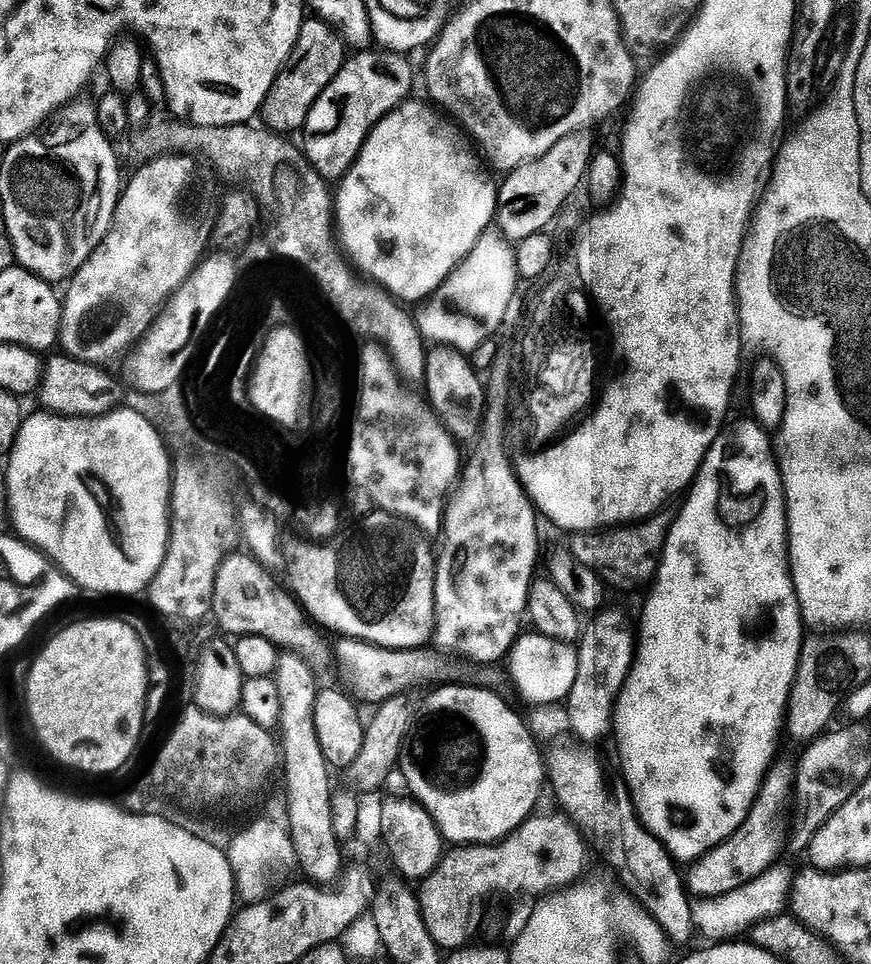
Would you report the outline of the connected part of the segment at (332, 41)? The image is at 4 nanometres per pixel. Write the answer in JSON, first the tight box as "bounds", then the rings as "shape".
{"bounds":[259,19,346,133],"shape":[[[305,19],[298,34],[298,42],[292,51],[292,57],[285,62],[284,69],[278,74],[270,94],[266,94],[264,105],[260,108],[259,115],[262,120],[264,116],[265,129],[269,133],[299,133],[310,118],[310,110],[314,102],[322,98],[326,86],[330,86],[330,82],[334,82],[336,75],[344,69],[346,44],[341,33],[324,20],[313,19]]]}

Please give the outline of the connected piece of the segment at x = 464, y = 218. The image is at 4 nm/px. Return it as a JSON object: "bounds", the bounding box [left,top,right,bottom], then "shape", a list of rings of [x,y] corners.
{"bounds":[334,103,498,302],"shape":[[[412,103],[401,104],[400,107],[379,120],[368,136],[368,140],[360,152],[360,157],[352,165],[347,176],[339,183],[340,193],[336,192],[334,196],[334,219],[338,225],[338,236],[342,241],[343,249],[356,266],[358,264],[368,275],[373,276],[370,278],[377,285],[391,293],[400,302],[405,302],[404,300],[427,301],[443,286],[453,270],[474,250],[475,244],[483,238],[485,232],[493,227],[498,216],[497,181],[492,181],[491,174],[484,169],[485,161],[482,159],[481,153],[474,147],[473,141],[466,135],[463,127],[457,126],[443,111],[437,110],[431,103],[428,103],[429,105]]]}

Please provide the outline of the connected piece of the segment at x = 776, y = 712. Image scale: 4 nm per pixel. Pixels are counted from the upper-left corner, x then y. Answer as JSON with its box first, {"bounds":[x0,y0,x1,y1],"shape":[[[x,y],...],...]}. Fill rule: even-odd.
{"bounds":[614,422,806,862],"shape":[[[749,422],[749,424],[736,424],[736,425],[734,425],[734,426],[733,426],[733,428],[731,428],[731,426],[728,426],[728,427],[725,427],[725,428],[724,428],[724,429],[723,429],[723,431],[721,431],[721,433],[720,433],[720,437],[719,437],[719,438],[717,438],[717,440],[715,440],[715,442],[713,442],[713,443],[712,443],[712,445],[711,445],[711,446],[710,446],[710,450],[709,450],[709,451],[708,451],[708,453],[707,453],[707,454],[706,454],[706,458],[705,458],[705,459],[704,459],[704,461],[703,461],[703,462],[702,462],[702,466],[701,466],[701,467],[700,467],[700,471],[699,471],[699,472],[697,472],[697,473],[696,473],[696,478],[695,478],[695,481],[694,481],[694,483],[693,483],[693,484],[692,484],[692,485],[691,485],[691,488],[690,488],[690,491],[689,491],[689,492],[688,492],[688,493],[687,493],[687,496],[688,496],[688,495],[689,495],[689,496],[688,496],[688,501],[686,501],[686,502],[685,502],[685,504],[684,504],[684,509],[682,509],[682,510],[681,510],[681,512],[680,512],[680,517],[678,517],[678,518],[677,518],[677,520],[676,520],[676,521],[674,521],[674,522],[673,522],[673,524],[672,524],[672,521],[671,521],[671,524],[670,524],[670,527],[669,527],[669,528],[668,528],[668,529],[667,529],[667,532],[666,532],[666,539],[665,539],[665,542],[664,542],[664,549],[663,549],[663,551],[662,551],[662,559],[661,559],[661,560],[660,560],[660,561],[659,561],[659,564],[658,564],[658,575],[657,575],[657,576],[656,576],[656,577],[655,577],[655,580],[654,580],[654,583],[653,583],[653,584],[652,584],[652,585],[651,585],[651,588],[652,588],[652,587],[653,587],[653,588],[652,588],[652,593],[650,593],[650,594],[649,594],[649,596],[648,596],[648,601],[646,601],[646,602],[645,602],[645,604],[644,604],[644,613],[642,613],[642,614],[641,614],[641,616],[640,616],[640,622],[639,622],[639,618],[638,618],[638,643],[637,643],[637,644],[636,644],[636,645],[635,645],[635,660],[634,660],[634,661],[633,661],[633,663],[632,663],[632,668],[631,668],[631,669],[630,669],[630,670],[629,670],[629,674],[628,674],[628,677],[627,677],[627,678],[626,678],[626,680],[625,680],[625,684],[624,684],[624,685],[623,685],[623,686],[622,686],[622,688],[621,688],[621,692],[620,692],[620,695],[619,695],[619,696],[617,696],[617,698],[616,698],[616,701],[615,701],[615,713],[614,713],[614,729],[615,729],[615,728],[616,728],[616,752],[617,752],[617,754],[618,754],[618,755],[620,755],[620,772],[621,772],[621,773],[620,773],[620,772],[619,772],[619,775],[620,775],[620,776],[621,776],[621,777],[622,777],[622,779],[623,779],[623,781],[624,781],[624,784],[625,784],[625,785],[626,785],[626,786],[627,786],[627,788],[628,788],[628,793],[630,793],[630,794],[631,794],[631,796],[632,796],[632,801],[633,801],[633,802],[634,802],[634,806],[635,806],[635,807],[636,807],[636,813],[638,813],[638,814],[639,814],[639,816],[640,816],[640,821],[642,821],[642,823],[644,823],[644,828],[645,828],[645,829],[646,829],[646,830],[647,830],[647,832],[648,832],[648,833],[649,833],[649,834],[651,834],[651,835],[652,835],[652,836],[653,836],[653,837],[654,837],[654,838],[658,838],[658,839],[659,839],[659,840],[660,840],[660,841],[661,841],[661,842],[662,842],[662,843],[663,843],[663,844],[664,844],[664,848],[665,848],[665,850],[667,850],[667,852],[668,852],[668,853],[669,853],[669,855],[671,855],[671,856],[672,856],[672,859],[674,859],[674,861],[676,861],[676,862],[682,862],[682,860],[690,860],[690,861],[689,861],[689,862],[696,862],[696,861],[698,861],[698,860],[700,860],[700,858],[701,858],[701,857],[703,857],[703,856],[705,856],[705,855],[707,855],[707,854],[708,854],[708,853],[709,853],[709,852],[711,852],[711,850],[712,850],[712,849],[714,849],[714,848],[716,848],[716,847],[718,847],[718,846],[719,846],[719,845],[720,845],[720,844],[721,844],[721,843],[723,843],[723,842],[724,842],[724,841],[725,841],[725,840],[728,840],[728,839],[730,839],[730,838],[731,838],[731,836],[732,836],[732,835],[733,835],[733,834],[735,834],[735,832],[736,832],[736,831],[738,831],[738,829],[739,829],[739,828],[740,828],[740,827],[741,827],[741,826],[742,826],[742,825],[743,825],[743,824],[744,824],[744,820],[745,820],[745,819],[746,819],[746,818],[747,818],[747,816],[748,816],[748,815],[749,815],[749,814],[750,814],[750,813],[751,813],[751,812],[752,812],[752,808],[753,808],[753,804],[754,804],[754,802],[755,802],[755,800],[756,800],[756,796],[757,796],[757,795],[758,795],[758,794],[759,794],[759,790],[760,790],[760,786],[761,786],[761,784],[762,784],[762,783],[763,783],[763,781],[764,781],[764,777],[765,777],[765,776],[767,776],[767,775],[768,775],[768,771],[769,771],[769,769],[770,769],[770,768],[772,768],[772,766],[773,766],[773,764],[774,764],[774,759],[772,759],[772,755],[774,755],[774,754],[775,754],[775,752],[776,752],[776,739],[778,739],[778,738],[779,738],[779,736],[780,736],[780,732],[781,732],[781,736],[782,736],[782,729],[783,729],[783,728],[784,728],[784,727],[785,727],[785,724],[786,724],[786,713],[787,713],[787,710],[788,710],[788,706],[789,706],[789,703],[790,703],[790,701],[791,701],[791,699],[792,699],[792,683],[794,683],[794,682],[795,682],[795,680],[796,680],[796,671],[797,671],[797,670],[798,670],[798,662],[799,662],[799,661],[800,661],[800,651],[801,651],[801,650],[802,650],[802,646],[803,646],[803,645],[804,645],[804,638],[805,638],[805,635],[806,635],[806,629],[804,629],[804,624],[805,624],[805,625],[806,625],[806,617],[805,617],[805,615],[804,615],[804,613],[803,613],[803,612],[801,612],[801,611],[800,611],[800,600],[799,600],[799,598],[798,598],[798,597],[796,597],[796,587],[795,587],[795,586],[794,586],[794,582],[793,582],[793,581],[792,581],[792,570],[791,570],[791,567],[790,567],[790,561],[789,561],[789,559],[788,559],[788,508],[787,508],[787,506],[785,506],[785,505],[784,505],[784,480],[783,480],[783,479],[782,479],[782,477],[780,477],[780,465],[779,465],[779,463],[778,463],[778,460],[777,460],[777,457],[776,457],[776,456],[775,456],[775,455],[774,455],[774,444],[773,444],[773,441],[772,441],[772,444],[771,444],[771,442],[770,442],[770,441],[768,441],[768,436],[769,436],[769,433],[768,433],[768,432],[767,432],[767,431],[765,431],[765,429],[763,429],[763,428],[761,428],[761,427],[760,427],[760,425],[759,425],[759,424],[757,424],[757,423],[755,423],[755,422]]]}

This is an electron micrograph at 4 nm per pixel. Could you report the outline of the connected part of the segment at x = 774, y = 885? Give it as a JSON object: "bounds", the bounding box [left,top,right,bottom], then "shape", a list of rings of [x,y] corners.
{"bounds":[692,862,796,942],"shape":[[[784,862],[777,863],[755,880],[726,895],[713,898],[700,898],[692,904],[693,924],[695,931],[708,939],[708,942],[728,942],[759,923],[783,915],[786,904],[790,902],[796,872]]]}

